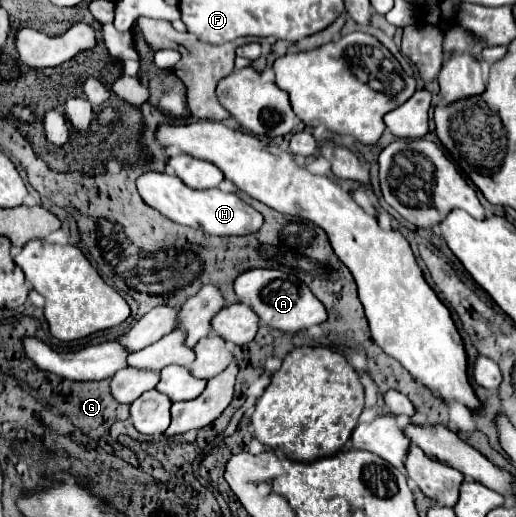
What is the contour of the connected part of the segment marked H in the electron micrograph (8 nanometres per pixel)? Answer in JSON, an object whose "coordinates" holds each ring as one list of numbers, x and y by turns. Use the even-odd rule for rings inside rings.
{"coordinates":[[147,171,143,173,137,181,137,191,141,199,157,209,161,215,169,217,175,223,187,225,187,227,201,227,209,235,247,235,255,233,257,227,263,225,261,213,257,213,251,205,241,201,235,193,226,191,215,191,215,189,191,189,187,187,179,177,167,175,167,173,157,173,157,171]]}

